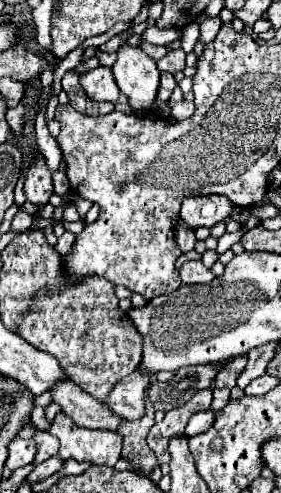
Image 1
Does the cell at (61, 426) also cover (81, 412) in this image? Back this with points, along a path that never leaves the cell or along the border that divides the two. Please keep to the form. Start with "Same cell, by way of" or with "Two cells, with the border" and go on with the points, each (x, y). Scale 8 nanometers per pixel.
Two cells, with the border (61, 412), (79, 426), (117, 431)

